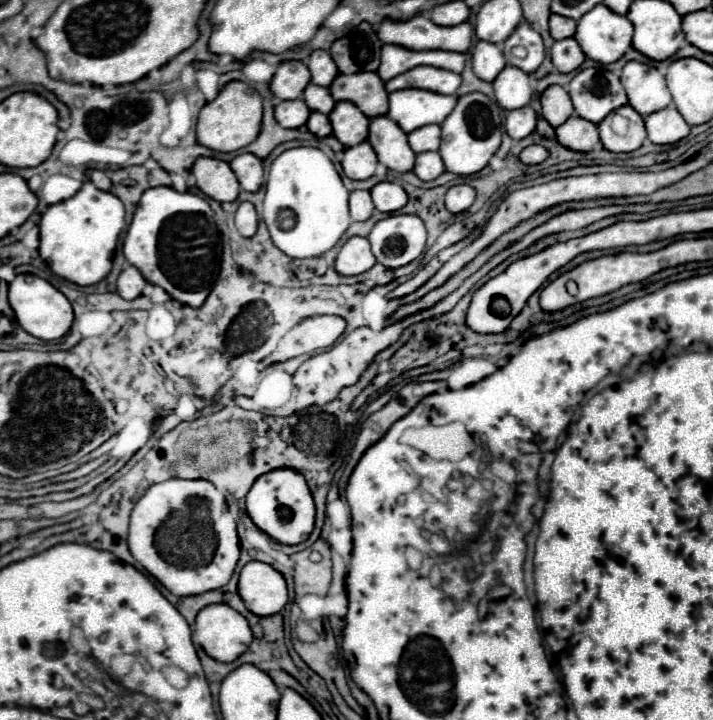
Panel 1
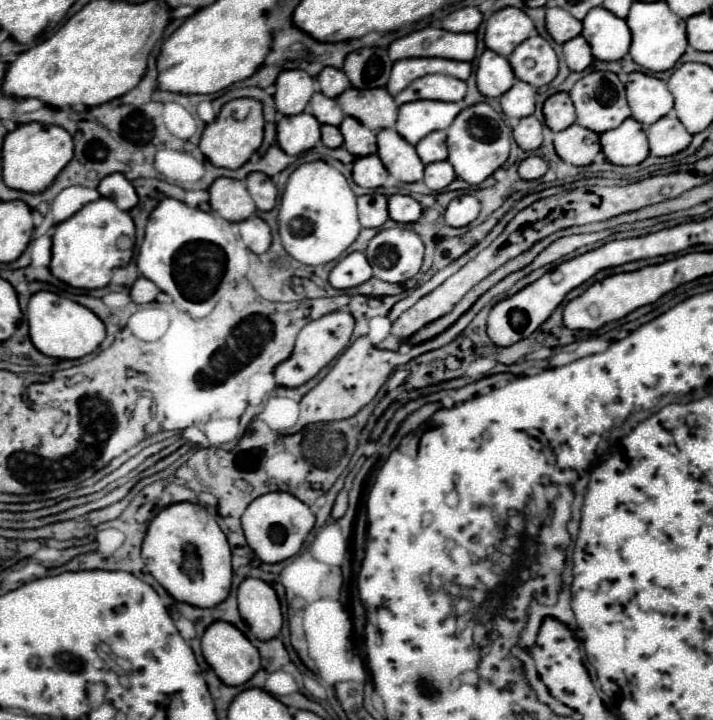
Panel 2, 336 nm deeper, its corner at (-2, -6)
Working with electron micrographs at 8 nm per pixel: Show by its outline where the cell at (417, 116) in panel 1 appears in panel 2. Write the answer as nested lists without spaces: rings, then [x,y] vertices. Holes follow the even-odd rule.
[[[419,100],[409,102],[399,108],[399,120],[395,130],[413,146],[435,130],[445,130],[461,112],[461,104],[455,102],[435,102]]]

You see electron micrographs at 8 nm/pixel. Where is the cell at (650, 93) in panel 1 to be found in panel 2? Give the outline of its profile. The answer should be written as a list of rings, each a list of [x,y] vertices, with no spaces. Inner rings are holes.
[[[641,72],[629,74],[627,102],[633,112],[633,118],[643,126],[657,122],[673,108],[673,96],[667,90],[667,84],[655,76]]]

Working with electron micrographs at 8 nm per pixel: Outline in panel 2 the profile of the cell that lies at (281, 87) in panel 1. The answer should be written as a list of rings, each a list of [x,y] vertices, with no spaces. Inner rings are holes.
[[[285,70],[275,82],[275,106],[281,114],[301,114],[315,94],[313,78],[303,70]]]

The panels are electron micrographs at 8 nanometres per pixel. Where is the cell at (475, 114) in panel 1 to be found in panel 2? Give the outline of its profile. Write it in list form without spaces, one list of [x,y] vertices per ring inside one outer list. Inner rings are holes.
[[[481,102],[467,110],[463,110],[453,124],[447,128],[447,148],[449,148],[449,162],[453,164],[457,178],[465,180],[467,184],[481,184],[489,178],[499,166],[505,164],[509,158],[511,148],[511,128],[507,126],[503,114],[495,112],[489,104]]]

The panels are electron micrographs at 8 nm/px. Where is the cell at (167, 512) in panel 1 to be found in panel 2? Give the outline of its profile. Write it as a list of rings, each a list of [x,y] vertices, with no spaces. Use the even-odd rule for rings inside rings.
[[[191,502],[171,504],[149,524],[143,562],[153,578],[177,600],[197,608],[221,604],[231,590],[231,548],[207,508]]]

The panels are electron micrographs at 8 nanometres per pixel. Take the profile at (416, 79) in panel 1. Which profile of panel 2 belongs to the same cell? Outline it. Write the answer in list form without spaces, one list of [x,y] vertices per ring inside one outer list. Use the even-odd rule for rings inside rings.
[[[429,74],[427,78],[415,80],[407,90],[395,96],[395,102],[407,104],[415,100],[443,100],[443,102],[459,102],[465,98],[467,84],[459,78],[451,78],[447,74]]]

